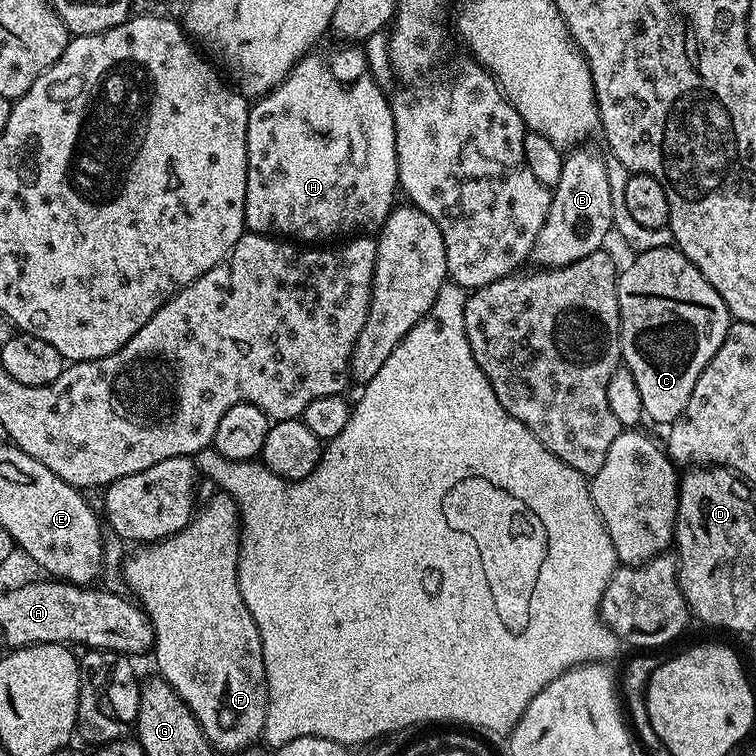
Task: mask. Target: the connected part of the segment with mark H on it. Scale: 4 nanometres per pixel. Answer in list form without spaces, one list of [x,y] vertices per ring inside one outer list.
[[[340,46],[337,52],[332,52],[329,56],[316,55],[303,56],[276,89],[259,97],[248,109],[248,173],[246,174],[246,206],[244,207],[244,223],[247,231],[261,232],[264,236],[291,238],[296,242],[332,242],[335,236],[355,238],[365,234],[379,233],[397,203],[396,196],[398,197],[400,179],[398,178],[398,154],[396,153],[392,105],[385,89],[377,84],[374,78],[372,67],[368,65],[365,49],[360,46]]]

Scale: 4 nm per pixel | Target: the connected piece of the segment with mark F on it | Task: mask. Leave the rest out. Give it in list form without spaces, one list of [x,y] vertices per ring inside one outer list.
[[[222,491],[215,495],[182,531],[137,547],[137,552],[124,564],[124,580],[128,583],[127,591],[148,615],[156,635],[155,671],[176,691],[194,718],[198,718],[202,734],[206,734],[217,753],[240,754],[261,739],[268,713],[268,683],[262,662],[262,638],[250,610],[246,610],[246,602],[242,602],[242,590],[238,586],[242,517],[235,498]]]

